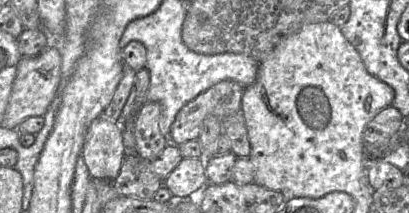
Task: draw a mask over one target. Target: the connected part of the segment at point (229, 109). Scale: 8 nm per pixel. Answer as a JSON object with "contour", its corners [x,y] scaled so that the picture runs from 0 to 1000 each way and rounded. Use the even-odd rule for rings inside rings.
{"contour":[[[545,376],[513,408],[477,465],[445,502],[416,601],[413,667],[440,685],[465,657],[482,657],[489,638],[504,549],[521,540],[548,559],[589,521],[592,451],[599,408],[570,376]]]}

